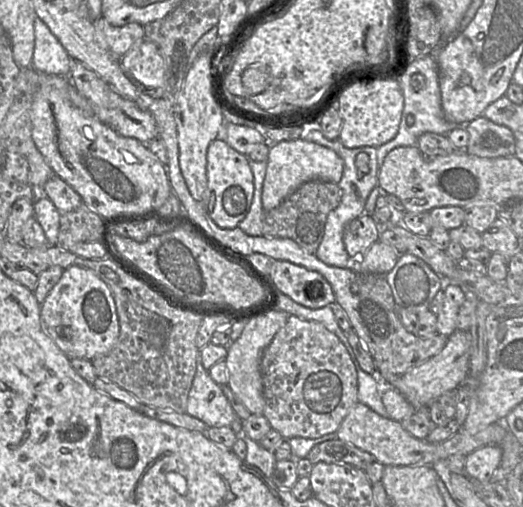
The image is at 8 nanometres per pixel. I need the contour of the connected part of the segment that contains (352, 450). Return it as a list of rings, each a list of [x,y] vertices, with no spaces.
[[[340,439],[315,445],[306,458],[313,465],[319,462],[341,463],[349,464],[361,470],[365,470],[374,461],[371,453]]]

